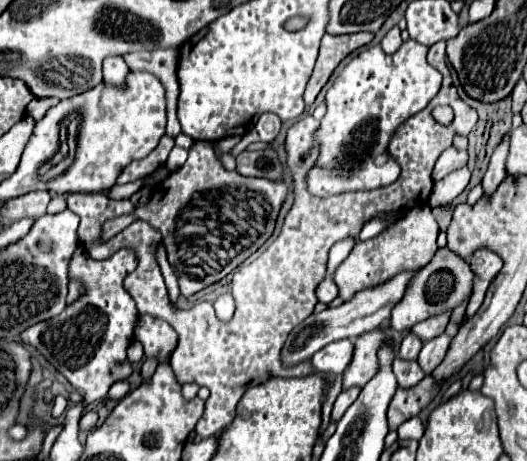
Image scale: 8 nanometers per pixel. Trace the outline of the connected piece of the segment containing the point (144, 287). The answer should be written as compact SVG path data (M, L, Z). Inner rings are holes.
M440 41L430 47L428 51L428 63L436 67L442 75L442 89L440 93L428 103L424 111L404 121L394 137L390 139L388 151L394 157L394 161L400 165L402 173L400 177L382 189L374 191L356 191L356 193L342 193L328 199L316 199L306 191L304 177L316 161L316 145L314 145L314 131L318 129L318 121L308 115L296 121L286 135L286 153L288 161L286 167L294 177L294 205L288 211L282 231L278 239L250 265L238 267L234 271L232 279L232 297L236 301L236 313L230 323L220 323L213 316L213 305L209 302L200 302L190 310L178 309L168 299L168 289L164 282L160 267L154 259L154 247L160 243L160 235L156 229L152 229L146 221L132 221L126 229L122 229L118 235L114 235L108 241L102 241L102 225L108 219L130 215L134 211L134 205L130 199L110 199L106 193L72 193L68 195L68 209L72 209L80 217L78 227L78 241L88 251L93 259L104 260L114 254L120 247L134 249L134 253L140 259L140 267L132 275L124 279L126 291L134 297L138 311L142 315L158 317L174 327L178 333L178 345L170 357L172 371L178 379L178 383L194 381L198 385L206 385L210 389L210 397L204 405L204 415L200 417L196 425L196 433L200 437L214 435L216 431L224 429L232 423L236 413L236 403L244 395L244 391L250 385L264 383L270 375L276 377L304 377L314 373L310 361L302 361L296 367L282 367L280 363L280 349L288 337L288 333L302 323L318 303L314 289L324 279L326 263L330 247L336 241L342 241L344 237L360 235L364 223L386 211L398 211L398 209L410 209L418 203L426 203L432 191L432 169L436 159L442 151L446 151L452 145L452 139L456 135L468 137L472 127L478 121L476 109L466 105L450 77L450 69L446 65L446 43ZM436 105L450 105L454 109L454 121L450 125L442 125L434 119L432 111Z

